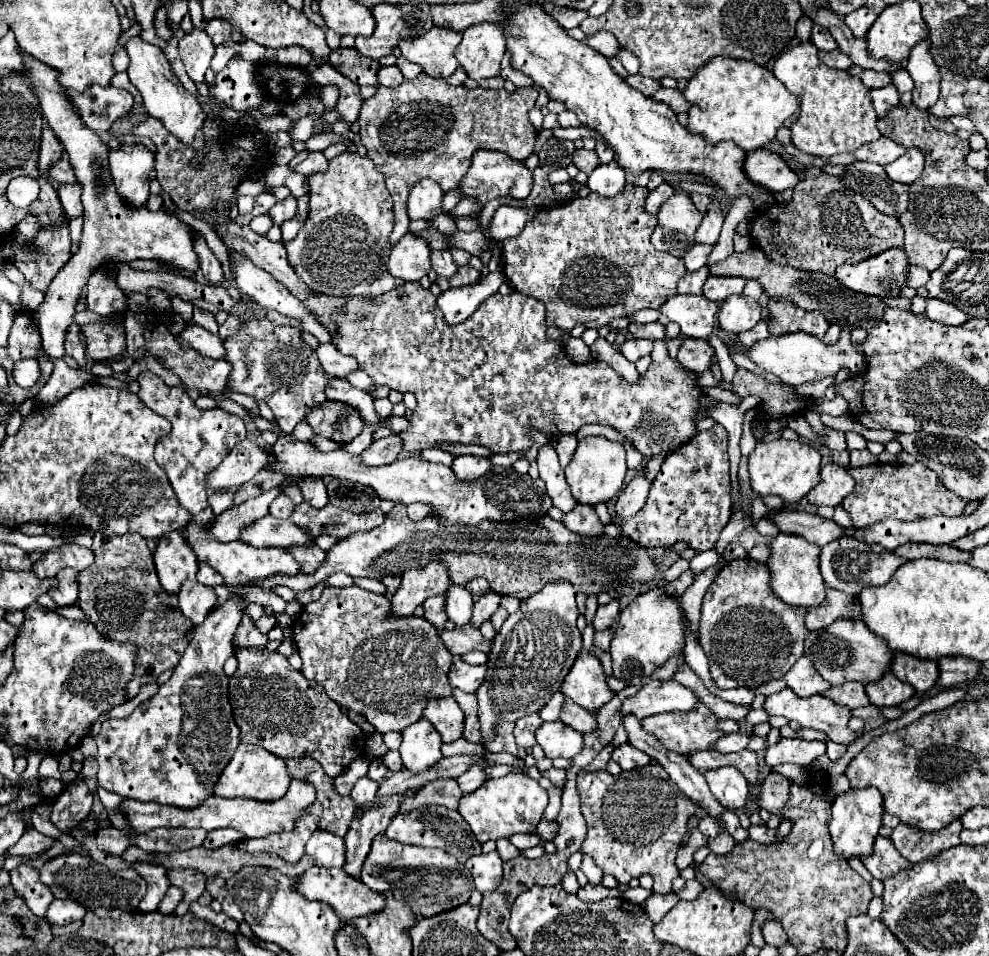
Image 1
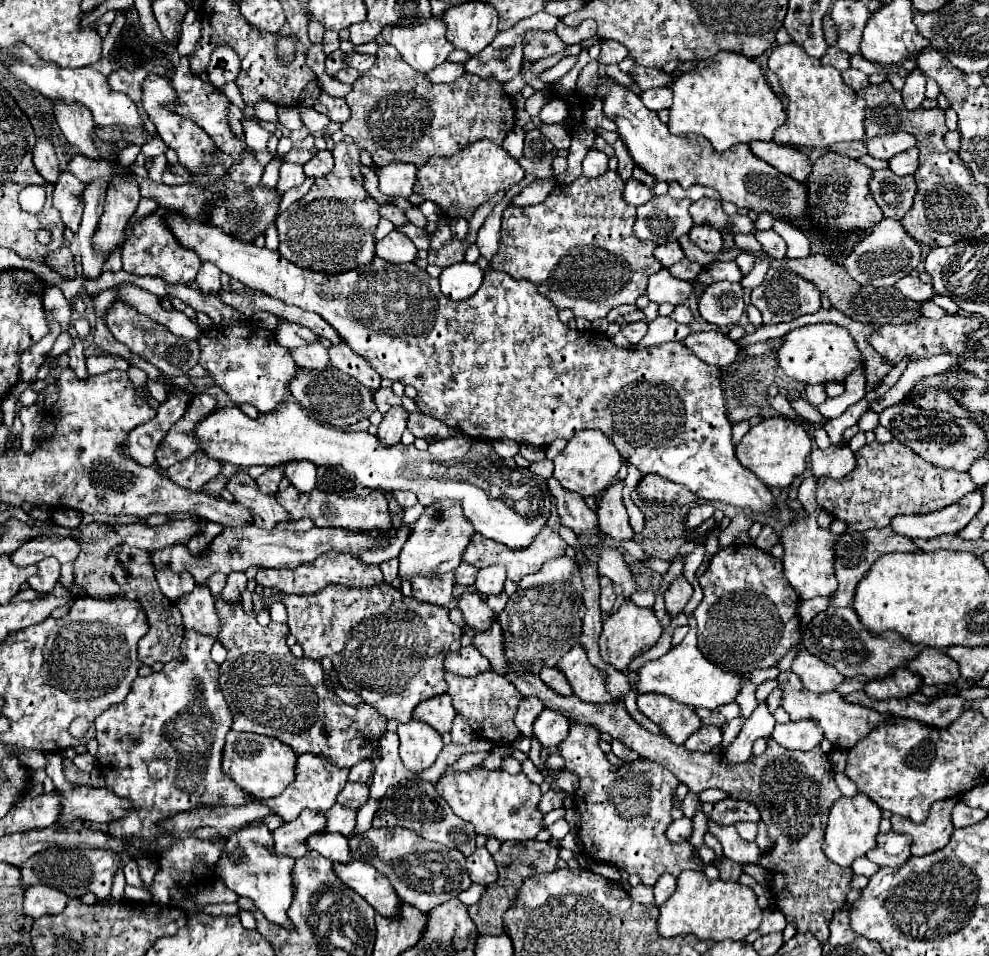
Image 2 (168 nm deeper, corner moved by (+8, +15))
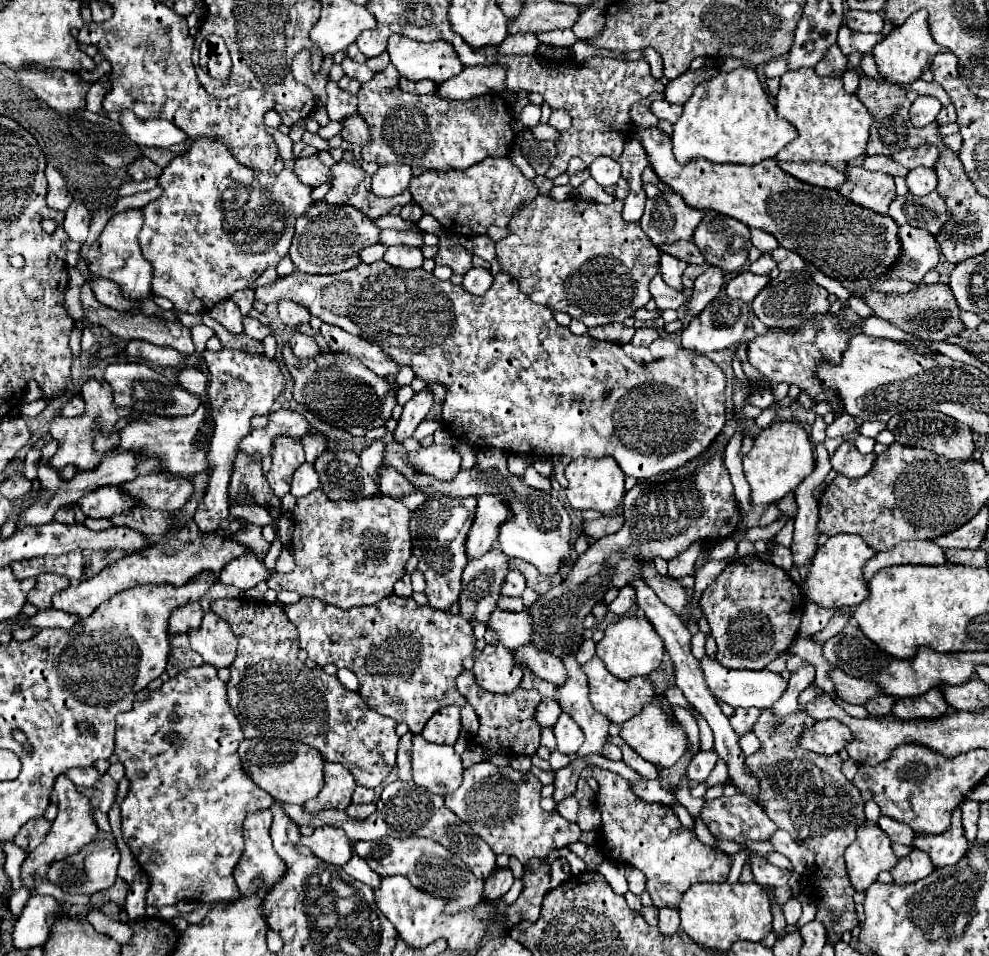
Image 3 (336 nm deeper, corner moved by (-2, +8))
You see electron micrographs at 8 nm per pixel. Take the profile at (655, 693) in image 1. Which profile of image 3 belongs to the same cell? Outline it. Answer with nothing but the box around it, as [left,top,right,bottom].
[699,655,787,709]

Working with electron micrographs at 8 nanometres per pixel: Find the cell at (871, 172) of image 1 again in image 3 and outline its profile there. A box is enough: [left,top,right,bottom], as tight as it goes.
[889,191,947,235]

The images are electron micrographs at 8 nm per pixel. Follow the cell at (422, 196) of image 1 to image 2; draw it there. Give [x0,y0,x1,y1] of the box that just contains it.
[377,162,415,196]

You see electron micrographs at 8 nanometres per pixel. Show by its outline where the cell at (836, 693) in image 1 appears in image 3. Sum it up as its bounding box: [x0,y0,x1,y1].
[865,695,895,717]

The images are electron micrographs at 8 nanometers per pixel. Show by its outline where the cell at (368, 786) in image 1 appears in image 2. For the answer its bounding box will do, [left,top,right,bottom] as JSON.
[337,782,369,810]

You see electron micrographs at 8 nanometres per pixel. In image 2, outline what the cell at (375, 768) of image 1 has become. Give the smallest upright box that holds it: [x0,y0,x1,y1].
[349,760,373,784]

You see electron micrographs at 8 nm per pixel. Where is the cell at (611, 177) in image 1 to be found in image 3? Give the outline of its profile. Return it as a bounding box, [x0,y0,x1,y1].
[589,157,621,187]

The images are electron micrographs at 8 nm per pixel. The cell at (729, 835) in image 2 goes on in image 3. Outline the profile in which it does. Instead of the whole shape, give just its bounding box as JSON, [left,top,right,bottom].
[749,857,789,887]

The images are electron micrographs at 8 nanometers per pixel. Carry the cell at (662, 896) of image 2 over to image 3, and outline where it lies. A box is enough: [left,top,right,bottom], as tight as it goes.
[659,907,679,935]

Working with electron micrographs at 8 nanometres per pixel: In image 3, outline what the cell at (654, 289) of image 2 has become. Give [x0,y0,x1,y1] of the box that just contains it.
[649,275,687,309]

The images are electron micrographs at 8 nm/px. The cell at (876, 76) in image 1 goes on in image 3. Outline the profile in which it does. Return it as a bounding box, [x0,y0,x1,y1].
[815,45,847,77]

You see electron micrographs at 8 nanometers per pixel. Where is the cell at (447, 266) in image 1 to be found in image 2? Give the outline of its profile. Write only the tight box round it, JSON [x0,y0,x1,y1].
[397,224,429,250]

